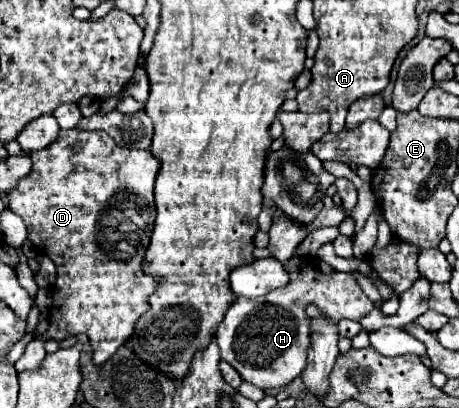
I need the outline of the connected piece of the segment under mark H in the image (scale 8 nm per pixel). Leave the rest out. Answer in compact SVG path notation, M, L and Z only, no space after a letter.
M296 253L284 263L284 269L290 273L286 287L254 299L236 299L216 331L222 359L228 361L244 381L260 389L284 387L306 367L312 323L306 315L308 305L316 305L332 323L342 319L360 321L374 307L350 273L322 273L316 263L306 263L306 257Z

